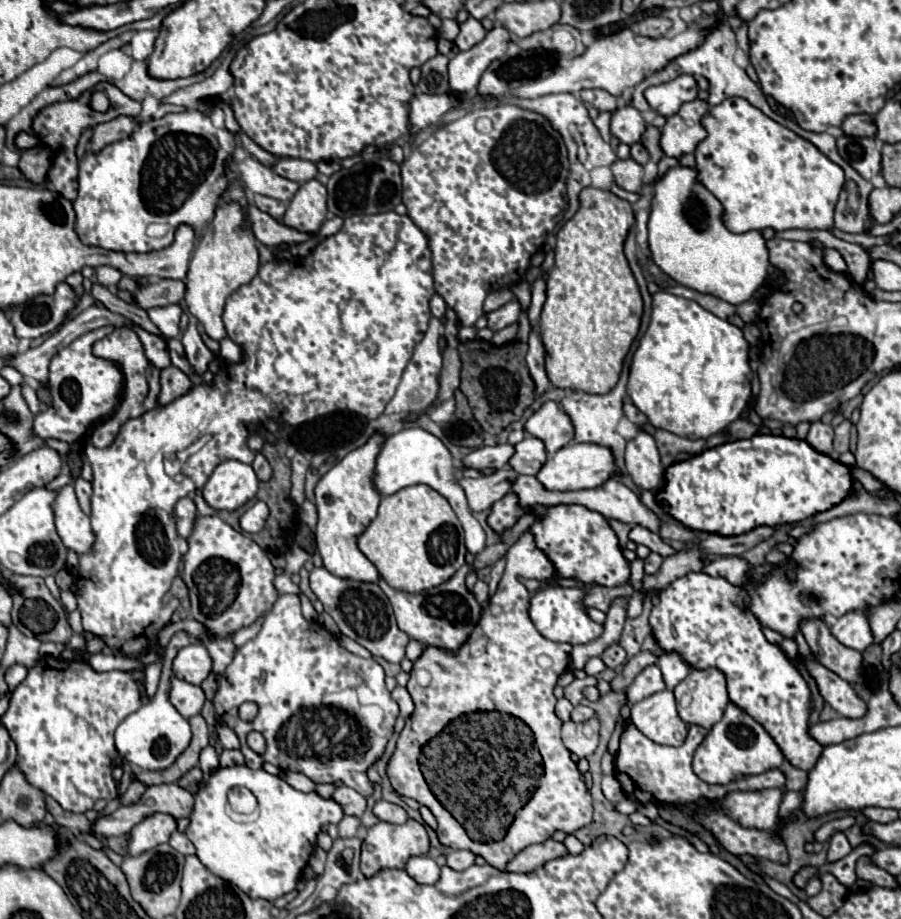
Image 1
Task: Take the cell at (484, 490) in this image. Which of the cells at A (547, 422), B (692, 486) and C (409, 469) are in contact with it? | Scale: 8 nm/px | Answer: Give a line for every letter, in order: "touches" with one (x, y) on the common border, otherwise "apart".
A: apart
B: apart
C: touches (464, 493)

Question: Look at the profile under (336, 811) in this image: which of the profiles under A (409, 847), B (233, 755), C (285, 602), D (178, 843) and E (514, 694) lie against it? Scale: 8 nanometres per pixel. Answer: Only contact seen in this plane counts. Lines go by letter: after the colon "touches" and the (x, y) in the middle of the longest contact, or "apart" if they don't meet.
A: apart
B: touches (231, 765)
C: touches (252, 768)
D: touches (191, 842)
E: apart

